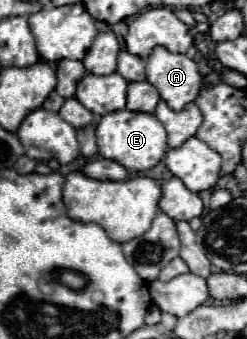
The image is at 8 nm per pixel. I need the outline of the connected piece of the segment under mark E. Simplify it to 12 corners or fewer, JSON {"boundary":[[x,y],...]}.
{"boundary":[[117,110],[99,120],[103,158],[151,170],[167,152],[155,114]]}

